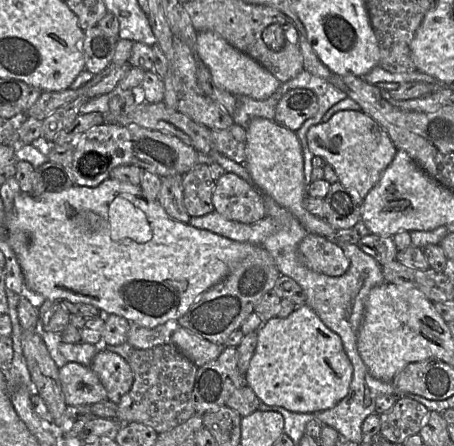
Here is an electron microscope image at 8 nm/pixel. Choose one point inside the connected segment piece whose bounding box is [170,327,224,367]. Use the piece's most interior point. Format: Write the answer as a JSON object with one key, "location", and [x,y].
{"location":[200,351]}

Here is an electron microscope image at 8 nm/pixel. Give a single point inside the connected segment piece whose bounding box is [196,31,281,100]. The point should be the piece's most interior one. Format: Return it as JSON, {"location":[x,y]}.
{"location":[232,70]}

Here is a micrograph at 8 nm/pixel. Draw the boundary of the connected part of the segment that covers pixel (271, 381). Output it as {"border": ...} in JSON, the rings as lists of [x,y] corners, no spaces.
{"border":[[[305,304],[297,307],[287,318],[273,317],[263,323],[262,327],[257,331],[257,345],[245,375],[245,382],[246,386],[253,390],[258,399],[269,406],[279,406],[296,413],[314,413],[334,407],[347,395],[352,374],[353,367],[344,350],[341,338],[322,322],[312,308]]]}

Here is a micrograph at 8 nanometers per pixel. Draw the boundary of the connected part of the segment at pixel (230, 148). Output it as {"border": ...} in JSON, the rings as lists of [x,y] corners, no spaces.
{"border":[[[233,124],[222,130],[211,130],[215,150],[228,159],[243,164],[246,159],[246,129]]]}

